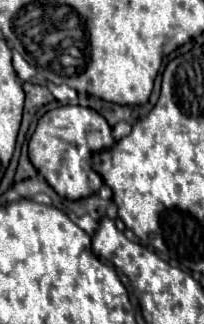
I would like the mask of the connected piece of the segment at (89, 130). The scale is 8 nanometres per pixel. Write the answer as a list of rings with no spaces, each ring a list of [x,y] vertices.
[[[59,106],[39,118],[29,140],[29,160],[59,196],[79,200],[95,194],[103,184],[101,176],[89,164],[91,152],[111,148],[113,142],[111,128],[99,112],[83,106]]]

